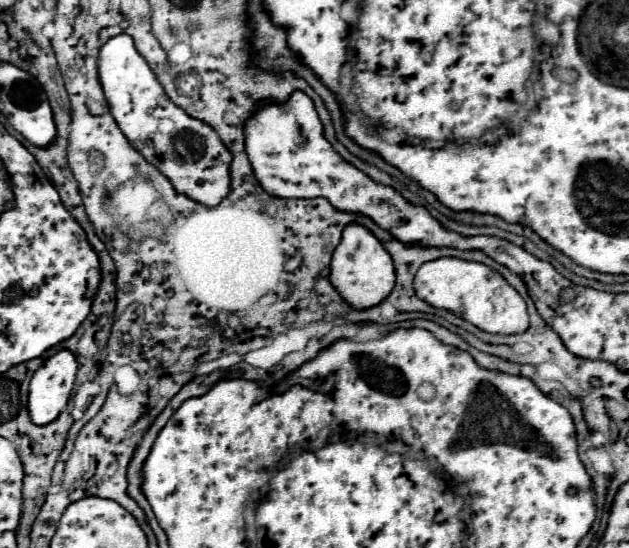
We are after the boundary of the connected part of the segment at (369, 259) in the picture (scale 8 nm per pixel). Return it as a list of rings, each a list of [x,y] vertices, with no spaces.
[[[348,225],[330,263],[330,283],[340,297],[354,309],[370,309],[382,303],[394,289],[394,267],[388,251],[380,241],[360,225]]]

